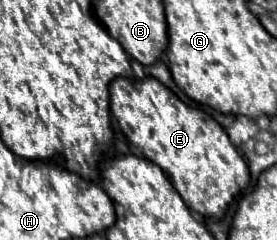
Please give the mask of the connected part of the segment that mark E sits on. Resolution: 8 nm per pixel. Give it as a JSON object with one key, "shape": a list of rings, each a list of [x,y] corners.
{"shape":[[[117,77],[109,85],[109,93],[111,93],[111,113],[115,115],[121,131],[149,161],[153,161],[165,171],[167,179],[175,185],[185,205],[201,213],[203,217],[221,217],[227,205],[233,201],[233,197],[249,183],[247,163],[237,153],[235,145],[229,141],[225,129],[203,109],[189,107],[187,103],[183,103],[169,87],[165,87],[155,77],[145,79]]]}

